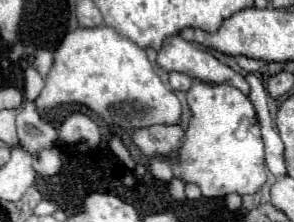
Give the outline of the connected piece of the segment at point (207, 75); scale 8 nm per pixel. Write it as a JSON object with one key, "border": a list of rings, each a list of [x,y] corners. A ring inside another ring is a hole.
{"border":[[[169,36],[163,42],[161,50],[157,52],[157,64],[167,72],[171,70],[185,72],[201,82],[213,82],[213,84],[229,82],[231,86],[239,88],[243,94],[249,94],[249,84],[241,74],[221,64],[211,52],[195,48],[191,42],[183,40],[181,36]]]}

